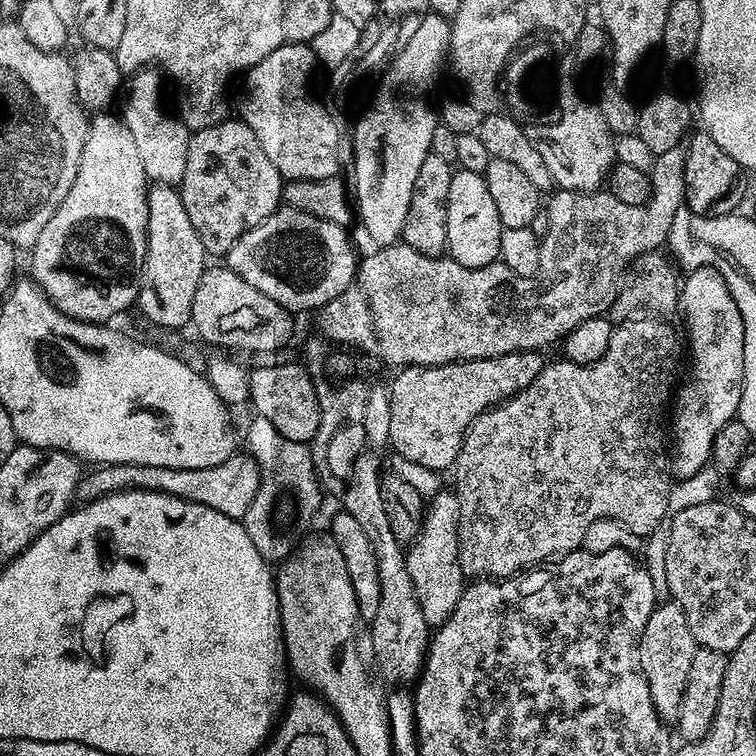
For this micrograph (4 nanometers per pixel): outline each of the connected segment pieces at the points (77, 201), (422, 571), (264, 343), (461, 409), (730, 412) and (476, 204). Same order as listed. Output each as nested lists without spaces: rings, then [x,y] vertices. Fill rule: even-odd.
[[[105,110],[97,112],[91,117],[86,142],[82,146],[82,158],[78,162],[78,174],[74,178],[74,186],[70,186],[70,194],[66,194],[66,198],[62,198],[62,206],[58,206],[58,210],[54,210],[54,218],[50,218],[50,222],[46,222],[42,234],[38,234],[38,242],[30,250],[30,256],[32,256],[31,279],[35,280],[41,292],[48,297],[49,302],[72,320],[76,320],[76,312],[80,306],[76,302],[76,294],[72,290],[68,290],[72,282],[64,282],[66,276],[62,276],[60,272],[52,272],[52,268],[46,264],[46,258],[50,258],[50,252],[62,252],[64,230],[70,228],[80,218],[90,214],[90,216],[112,218],[118,224],[122,224],[122,228],[132,228],[132,234],[148,234],[150,181],[142,170],[142,158],[138,158],[134,134],[130,134],[130,130],[119,115],[111,116],[112,114],[111,111]],[[90,164],[92,164],[92,172],[94,172],[94,164],[102,172],[96,176],[96,180],[94,180],[94,174],[90,174]],[[94,190],[104,190],[104,198],[102,198],[104,204],[100,204],[102,208],[94,206],[94,202],[96,202],[94,198],[88,198],[88,194],[90,196],[98,194]],[[56,230],[62,230],[62,236]]]
[[[441,490],[427,501],[420,533],[406,548],[406,570],[410,570],[410,582],[414,582],[418,606],[422,606],[422,618],[426,618],[430,626],[439,626],[448,621],[466,587],[466,577],[460,565],[459,525],[460,503],[455,491]]]
[[[227,266],[205,267],[202,278],[198,278],[190,324],[208,344],[221,344],[224,350],[241,348],[245,354],[280,350],[292,336],[292,320],[293,313],[274,298],[266,298],[262,290],[254,290],[250,282],[242,282]]]
[[[539,351],[511,352],[489,360],[458,360],[455,364],[433,364],[431,366],[404,366],[390,383],[390,434],[388,443],[391,451],[430,470],[443,473],[456,463],[465,434],[482,413],[497,404],[516,396],[544,369],[545,357]]]
[[[696,266],[688,277],[683,277],[678,288],[678,312],[684,315],[684,324],[688,327],[688,344],[692,347],[692,369],[688,372],[688,381],[679,385],[674,396],[674,411],[670,416],[670,436],[676,439],[676,445],[670,448],[670,468],[680,476],[692,476],[700,472],[712,459],[714,438],[726,422],[737,419],[744,385],[744,323],[742,314],[728,289],[728,282],[711,266]]]
[[[464,168],[453,171],[446,206],[447,255],[467,268],[481,268],[497,263],[503,229],[494,198],[490,194],[490,186],[486,186],[483,175]]]

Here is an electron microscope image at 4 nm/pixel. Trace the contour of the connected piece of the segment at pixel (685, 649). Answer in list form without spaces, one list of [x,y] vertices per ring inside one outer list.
[[[675,602],[657,603],[652,609],[646,622],[646,630],[642,630],[642,670],[646,674],[646,682],[650,686],[650,698],[654,702],[656,713],[660,715],[665,724],[675,725],[682,710],[682,696],[686,694],[686,678],[690,675],[690,662],[694,659],[694,654],[698,647],[694,634],[690,634],[690,626],[686,622],[686,614],[680,605]]]

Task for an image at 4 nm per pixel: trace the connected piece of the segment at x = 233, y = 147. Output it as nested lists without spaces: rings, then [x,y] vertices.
[[[243,119],[213,122],[207,128],[197,128],[189,135],[186,150],[186,174],[182,174],[182,182],[178,186],[182,206],[186,206],[186,214],[194,226],[194,234],[198,234],[198,242],[202,242],[205,253],[209,257],[223,257],[254,226],[258,226],[264,219],[275,212],[282,204],[282,193],[285,181],[266,158],[260,148],[260,143],[254,134],[244,124]]]

